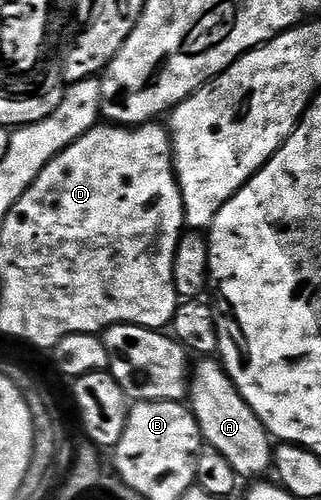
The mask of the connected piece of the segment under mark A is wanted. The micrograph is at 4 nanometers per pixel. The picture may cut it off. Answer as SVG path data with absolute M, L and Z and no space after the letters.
M201 359L192 366L187 404L193 410L193 418L201 432L204 444L219 451L231 467L235 467L238 478L261 479L270 472L273 464L274 442L265 424L251 411L251 407L239 395L235 383L227 375L225 366L217 359Z

